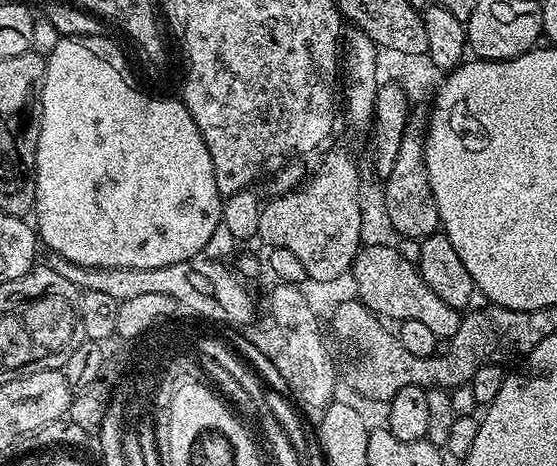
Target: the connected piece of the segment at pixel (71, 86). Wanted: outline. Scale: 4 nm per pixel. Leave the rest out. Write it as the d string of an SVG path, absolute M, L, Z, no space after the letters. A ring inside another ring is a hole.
M77 38L58 39L55 50L47 53L45 61L45 85L41 87L39 115L41 117L41 133L37 143L37 162L35 171L35 202L33 212L37 216L35 231L40 243L50 249L50 253L67 258L79 266L88 268L158 268L171 266L171 262L183 262L200 257L204 253L211 234L221 222L223 197L215 186L215 170L211 162L211 154L203 142L203 134L199 134L199 126L195 126L195 118L185 116L177 104L160 104L141 100L129 87L121 81L115 66L109 64L104 55L92 52L88 43Z

